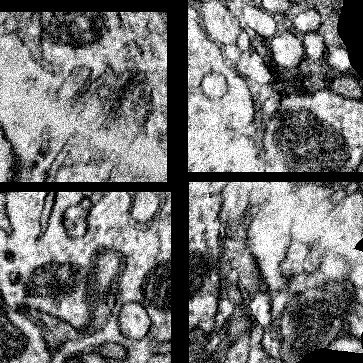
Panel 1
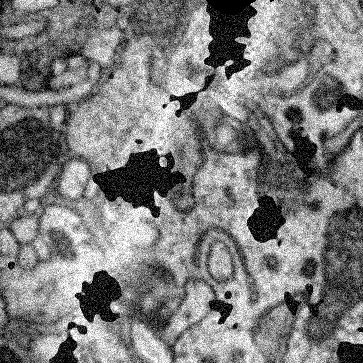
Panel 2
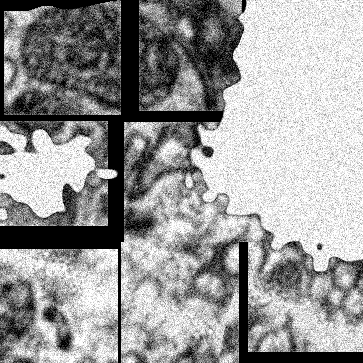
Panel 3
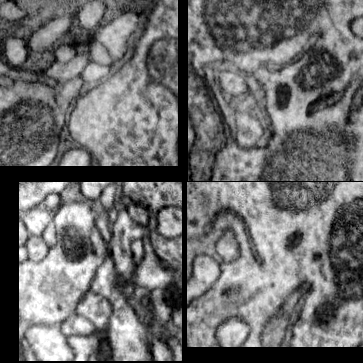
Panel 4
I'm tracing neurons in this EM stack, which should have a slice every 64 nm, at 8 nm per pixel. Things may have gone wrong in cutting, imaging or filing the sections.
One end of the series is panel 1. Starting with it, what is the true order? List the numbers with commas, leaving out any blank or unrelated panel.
1, 2, 4, 3

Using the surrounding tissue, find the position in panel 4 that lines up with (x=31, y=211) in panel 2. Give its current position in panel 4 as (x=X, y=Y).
(x=47, y=207)

